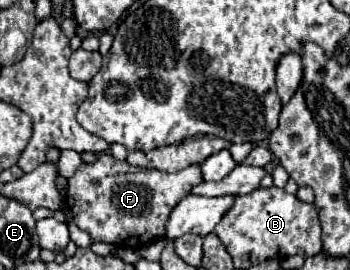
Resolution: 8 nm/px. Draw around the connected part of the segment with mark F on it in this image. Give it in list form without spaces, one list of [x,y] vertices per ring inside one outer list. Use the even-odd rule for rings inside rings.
[[[101,153],[95,163],[83,163],[69,179],[67,207],[75,215],[77,227],[87,231],[93,241],[137,249],[165,235],[165,221],[171,207],[175,207],[175,203],[201,181],[199,165],[189,165],[175,173],[163,173],[157,169],[139,169],[127,161],[115,159],[111,153]]]

